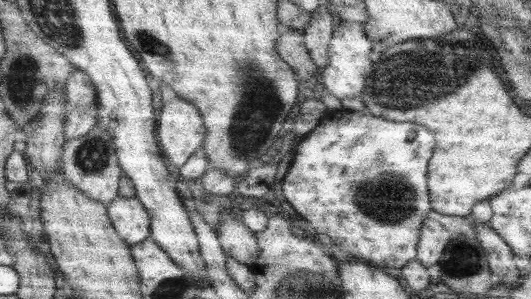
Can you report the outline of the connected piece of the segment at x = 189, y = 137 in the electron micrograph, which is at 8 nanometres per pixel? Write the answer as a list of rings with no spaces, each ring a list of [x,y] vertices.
[[[174,97],[166,105],[162,103],[162,109],[156,119],[156,143],[158,143],[158,149],[166,163],[180,169],[186,163],[186,159],[196,149],[200,149],[200,145],[204,143],[204,135],[206,135],[206,127],[204,127],[204,121],[196,107],[192,107],[190,103],[186,103],[184,99],[178,99],[178,97]]]

